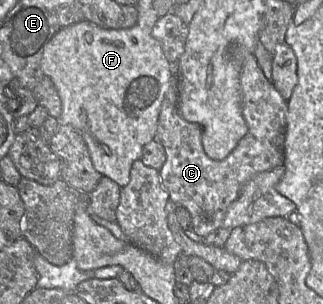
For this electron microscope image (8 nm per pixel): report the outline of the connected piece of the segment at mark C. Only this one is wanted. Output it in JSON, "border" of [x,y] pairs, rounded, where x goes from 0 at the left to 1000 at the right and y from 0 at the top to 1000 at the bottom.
{"border":[[[765,164],[724,171],[743,171],[749,378],[768,434],[693,526],[656,526],[638,510],[619,411],[576,398],[554,372],[545,237],[502,336],[489,391],[483,461],[502,474],[514,503],[514,530],[492,559],[502,612],[520,632],[529,671],[570,681],[588,701],[598,757],[625,783],[687,747],[709,674],[734,655],[746,618],[768,595],[802,569],[879,539],[889,332],[827,263],[786,174]]]}

